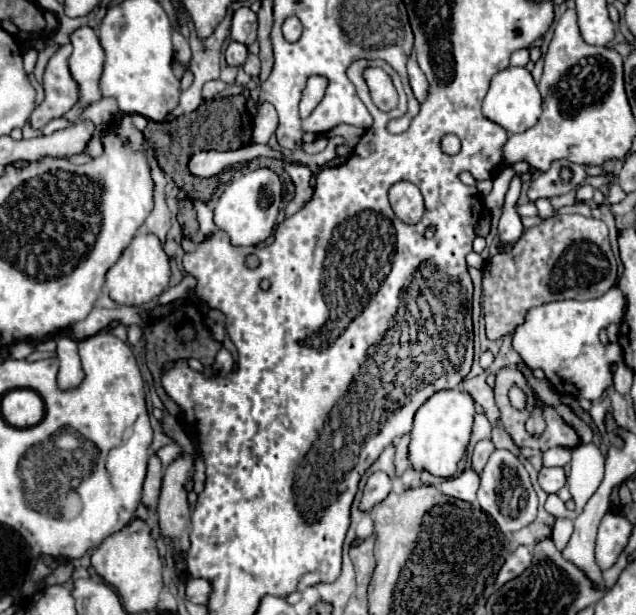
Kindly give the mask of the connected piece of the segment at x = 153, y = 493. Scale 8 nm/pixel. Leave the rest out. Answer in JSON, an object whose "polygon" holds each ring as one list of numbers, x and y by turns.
{"polygon":[[153,454,153,456,149,458,149,468,147,468,145,484,143,484,143,504,145,504,149,510,153,510,153,508,157,506,161,480,163,480,163,466,161,466,159,458]]}

